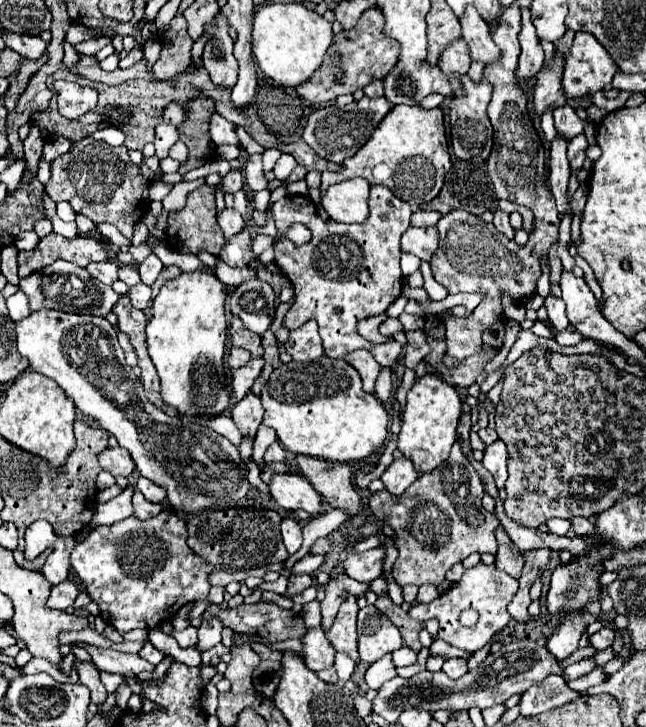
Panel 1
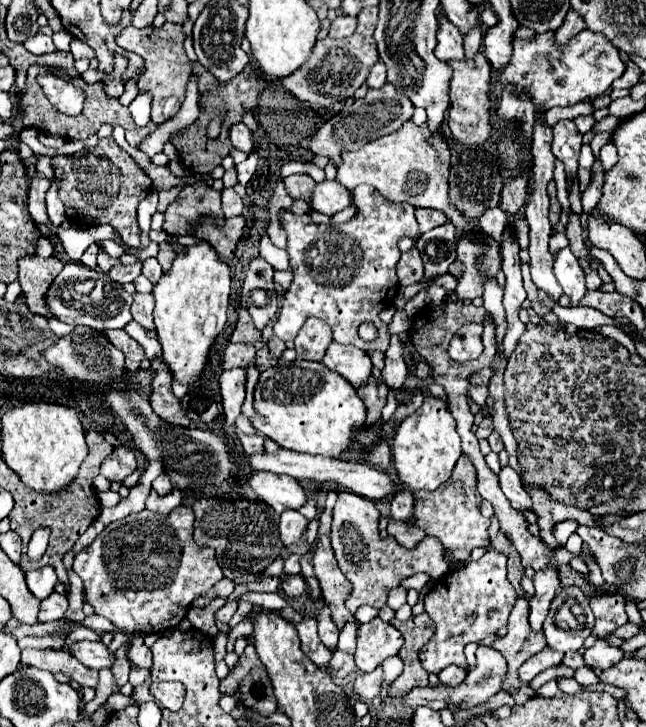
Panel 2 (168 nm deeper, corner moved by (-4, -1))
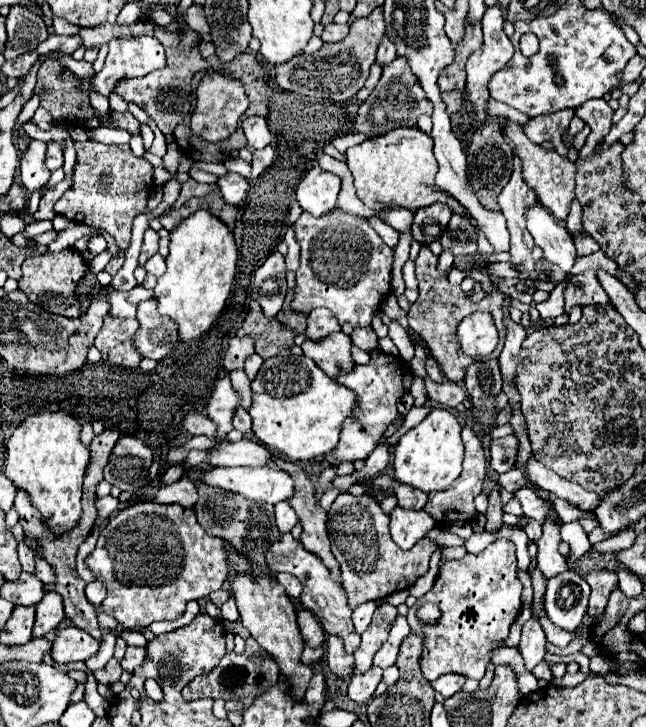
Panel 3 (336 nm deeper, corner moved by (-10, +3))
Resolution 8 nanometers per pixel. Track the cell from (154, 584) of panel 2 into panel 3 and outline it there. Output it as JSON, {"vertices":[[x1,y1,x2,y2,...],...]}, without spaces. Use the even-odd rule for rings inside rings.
{"vertices":[[138,502,114,514,106,528,102,528,96,548,86,558,86,566,108,588,100,610,114,616,124,628,146,628,156,620,180,618,190,600,200,600,222,588,222,582,228,574,226,564,226,544,220,538,202,532,202,526,198,524,196,512,192,508,184,508,180,504,162,506,154,502]]}

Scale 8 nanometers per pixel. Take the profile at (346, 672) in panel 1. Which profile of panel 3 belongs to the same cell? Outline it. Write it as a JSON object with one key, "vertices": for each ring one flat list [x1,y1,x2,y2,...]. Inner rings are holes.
{"vertices":[[366,602,362,606,358,606,352,614,352,620,354,620,354,630,356,634,362,634,368,626,370,626,370,620,372,620,372,614,376,610,376,604,374,602]]}

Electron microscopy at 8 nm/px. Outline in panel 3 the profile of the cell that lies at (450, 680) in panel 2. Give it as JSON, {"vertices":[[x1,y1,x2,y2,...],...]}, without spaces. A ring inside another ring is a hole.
{"vertices":[[446,674,446,676,440,676,438,680,434,680,432,688,436,692,440,692,444,698,450,698,464,686,464,682,466,682,466,676,462,676,462,674]]}

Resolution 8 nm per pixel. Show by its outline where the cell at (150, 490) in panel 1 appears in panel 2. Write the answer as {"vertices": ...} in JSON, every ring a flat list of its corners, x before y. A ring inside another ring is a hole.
{"vertices":[[160,474,160,476,158,476,154,482,152,482,152,490,160,492,160,496,164,496,164,494,172,492,172,484,170,484,168,476,166,476,166,474]]}

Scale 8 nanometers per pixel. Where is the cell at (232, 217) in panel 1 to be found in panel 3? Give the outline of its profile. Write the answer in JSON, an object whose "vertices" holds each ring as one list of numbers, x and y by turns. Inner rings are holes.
{"vertices":[[226,174,218,180,218,186,220,186,220,192,222,192,222,198,232,204,232,206,240,206,242,200,246,198,246,192,248,192,248,180,242,178,240,174]]}

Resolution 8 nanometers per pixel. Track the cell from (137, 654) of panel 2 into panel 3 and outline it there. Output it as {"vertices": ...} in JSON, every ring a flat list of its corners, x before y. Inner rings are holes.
{"vertices":[[128,646,128,650,126,650,126,656,122,658,122,668,124,670,128,670,128,672,132,672,132,670,136,670,138,666,142,666,144,664,144,660,146,660,146,648,138,648,138,646]]}

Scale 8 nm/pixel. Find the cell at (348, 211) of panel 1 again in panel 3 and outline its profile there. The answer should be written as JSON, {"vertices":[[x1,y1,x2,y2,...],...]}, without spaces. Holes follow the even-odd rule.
{"vertices":[[314,166,298,184,296,198,302,210,310,212,312,216,322,216,336,206,336,198,340,194,340,178,332,172]]}

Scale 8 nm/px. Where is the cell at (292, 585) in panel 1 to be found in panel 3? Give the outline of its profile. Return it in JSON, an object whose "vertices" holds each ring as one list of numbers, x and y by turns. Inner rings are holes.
{"vertices":[[278,574,276,580,286,588,286,594,290,598,298,598,302,594,302,582,296,578,296,576,290,576,290,574]]}

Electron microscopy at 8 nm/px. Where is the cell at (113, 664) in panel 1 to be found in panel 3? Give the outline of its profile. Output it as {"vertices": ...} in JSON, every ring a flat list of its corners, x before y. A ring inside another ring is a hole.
{"vertices":[[66,628,54,638,52,658,60,664,88,660,100,650,100,642,80,628]]}

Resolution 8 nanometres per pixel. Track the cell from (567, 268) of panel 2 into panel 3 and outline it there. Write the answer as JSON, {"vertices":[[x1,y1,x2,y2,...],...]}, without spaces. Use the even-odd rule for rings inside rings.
{"vertices":[[540,204,528,210,526,226,536,242,544,250,544,256,554,262,566,276,570,276,572,266,578,260,572,234,566,230,566,224,556,220]]}

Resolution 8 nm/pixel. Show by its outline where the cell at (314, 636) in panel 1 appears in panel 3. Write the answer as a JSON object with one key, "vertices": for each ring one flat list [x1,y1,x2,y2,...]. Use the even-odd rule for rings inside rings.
{"vertices":[[298,610,298,626,302,632,302,638,306,642,306,646,310,648,324,648,326,642,326,634,322,624,318,622,318,618,314,614,310,614,308,610]]}

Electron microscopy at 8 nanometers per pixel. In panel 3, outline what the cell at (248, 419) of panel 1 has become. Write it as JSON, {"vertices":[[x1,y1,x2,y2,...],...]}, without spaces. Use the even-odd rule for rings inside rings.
{"vertices":[[252,354,252,356,248,356,246,358,246,364,244,364,244,370,246,370,246,376,250,378,250,380,254,380,254,376,258,374,258,370,260,370,260,366,262,366,262,356,258,356,258,354]]}

